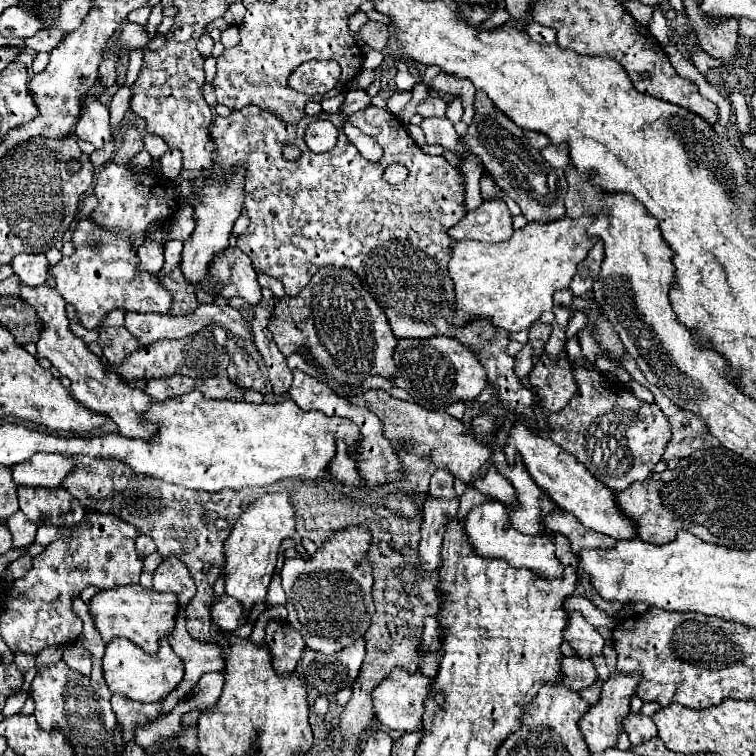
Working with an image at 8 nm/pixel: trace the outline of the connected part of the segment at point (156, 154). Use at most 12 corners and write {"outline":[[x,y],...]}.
{"outline":[[144,135],[144,147],[152,159],[160,159],[168,151],[162,137]]}

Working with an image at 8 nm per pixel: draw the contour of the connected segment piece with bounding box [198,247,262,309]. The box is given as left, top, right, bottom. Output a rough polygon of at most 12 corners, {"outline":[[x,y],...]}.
{"outline":[[238,247],[214,259],[198,287],[212,297],[262,295],[251,259]]}

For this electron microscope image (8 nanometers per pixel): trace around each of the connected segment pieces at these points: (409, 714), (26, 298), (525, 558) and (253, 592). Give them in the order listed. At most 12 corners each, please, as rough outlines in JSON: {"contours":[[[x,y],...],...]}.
{"contours":[[[394,669],[374,689],[382,725],[422,731],[426,701],[444,705],[426,675]],[[20,283],[42,323],[36,357],[70,379],[74,399],[150,441],[152,399],[70,331],[66,301]],[[492,499],[472,507],[464,533],[480,557],[542,579],[562,575],[548,533],[522,535]],[[288,491],[262,495],[224,541],[224,593],[248,617],[294,535]]]}

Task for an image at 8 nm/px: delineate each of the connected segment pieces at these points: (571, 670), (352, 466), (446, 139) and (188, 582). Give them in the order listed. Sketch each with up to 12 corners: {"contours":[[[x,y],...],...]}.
{"contours":[[[578,655],[558,659],[564,687],[590,687],[598,677],[592,661]],[[338,441],[330,473],[340,483],[362,485],[356,463]],[[446,117],[420,123],[428,145],[470,155]],[[178,559],[154,571],[154,591],[196,595],[194,579]]]}

